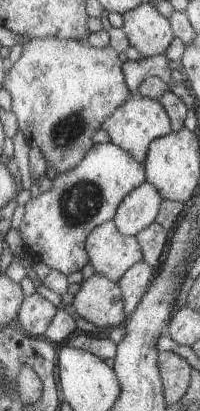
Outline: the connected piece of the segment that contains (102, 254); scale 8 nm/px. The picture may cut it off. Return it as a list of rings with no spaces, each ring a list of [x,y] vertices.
[[[113,220],[101,224],[90,234],[86,249],[95,273],[112,282],[119,282],[143,260],[138,239],[120,233]]]

